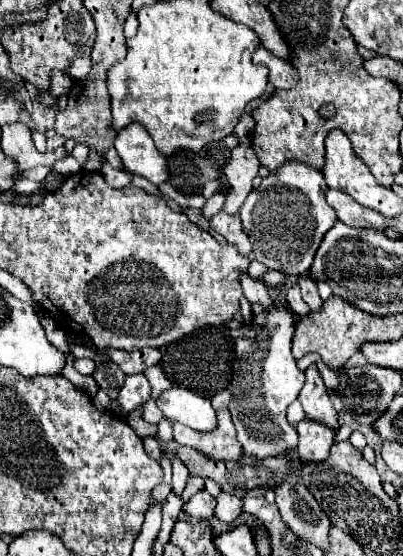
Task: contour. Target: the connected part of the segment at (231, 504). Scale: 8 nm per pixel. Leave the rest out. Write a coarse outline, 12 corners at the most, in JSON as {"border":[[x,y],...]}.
{"border":[[221,492],[215,518],[233,524],[241,514],[241,498]]}

